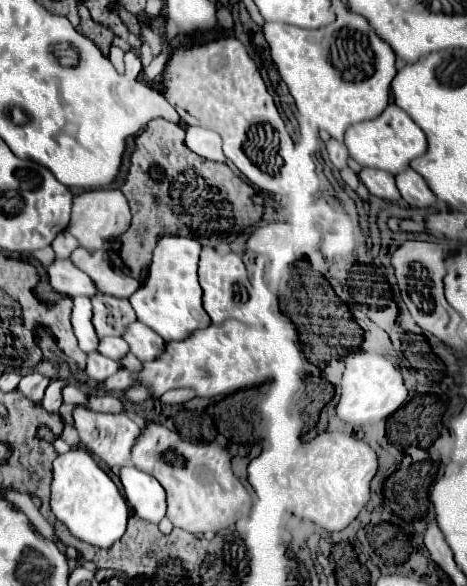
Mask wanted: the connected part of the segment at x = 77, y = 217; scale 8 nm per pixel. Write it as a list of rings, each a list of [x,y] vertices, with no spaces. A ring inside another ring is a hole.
[[[94,189],[84,191],[74,197],[72,219],[68,223],[68,231],[78,239],[78,243],[90,251],[104,249],[108,239],[122,235],[130,227],[130,209],[124,193],[120,189]]]

